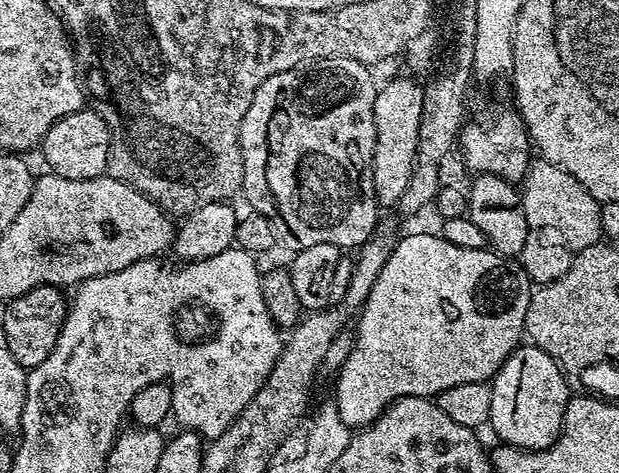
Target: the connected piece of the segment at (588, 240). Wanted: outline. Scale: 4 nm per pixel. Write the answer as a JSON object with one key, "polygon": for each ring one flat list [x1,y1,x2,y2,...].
{"polygon":[[534,159,521,182,522,206,532,227,556,227,567,236,567,246,577,253,596,245,601,233,601,204,570,173,549,161]]}

